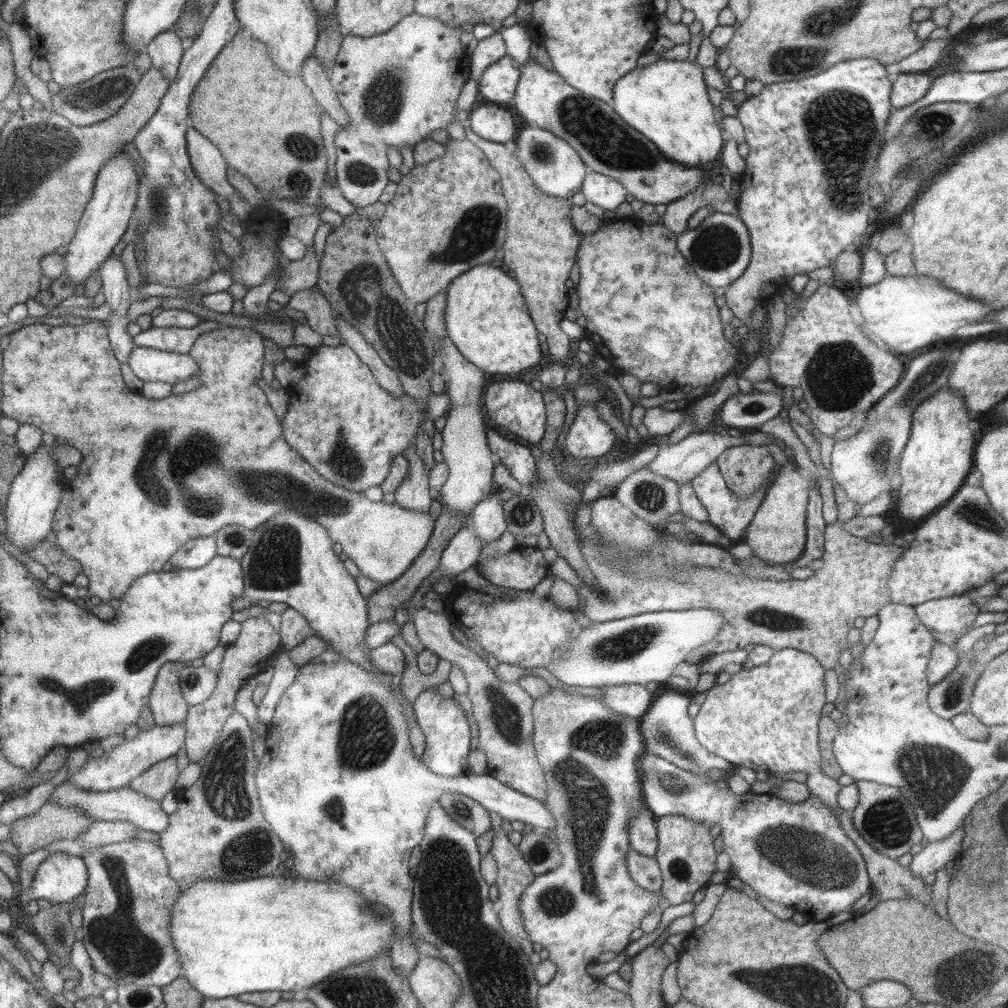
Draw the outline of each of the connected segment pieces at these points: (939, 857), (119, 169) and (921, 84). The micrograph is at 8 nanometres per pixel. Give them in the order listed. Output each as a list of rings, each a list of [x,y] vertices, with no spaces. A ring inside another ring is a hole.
[[[962,826],[954,831],[952,836],[928,843],[918,854],[913,855],[912,862],[908,866],[912,874],[916,878],[924,879],[946,866],[948,862],[955,860],[962,850],[964,833]]]
[[[122,150],[120,154],[110,158],[97,173],[92,198],[86,205],[80,224],[64,254],[65,274],[76,286],[84,284],[92,271],[100,270],[101,264],[112,254],[123,234],[131,230],[139,187],[138,172],[134,169],[132,160],[128,150]]]
[[[900,73],[898,80],[892,85],[890,95],[893,109],[904,108],[918,102],[933,85],[935,75],[927,73]]]

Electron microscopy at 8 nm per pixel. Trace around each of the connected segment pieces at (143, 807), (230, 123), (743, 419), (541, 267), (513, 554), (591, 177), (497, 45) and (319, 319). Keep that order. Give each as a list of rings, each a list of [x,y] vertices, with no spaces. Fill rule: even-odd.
[[[61,783],[50,793],[49,800],[51,804],[59,804],[68,808],[77,808],[84,814],[93,816],[96,821],[130,821],[139,829],[156,832],[166,830],[169,823],[169,817],[160,802],[148,798],[146,795],[139,793],[128,787],[96,792],[93,790],[80,789],[79,786],[72,783]]]
[[[247,29],[238,31],[213,60],[192,94],[190,123],[220,148],[230,167],[245,174],[257,186],[263,196],[261,205],[266,204],[266,195],[276,195],[279,199],[300,202],[301,205],[320,205],[321,192],[327,179],[328,158],[320,133],[320,113],[323,109],[301,76],[288,76],[280,72],[270,58],[264,43],[252,38]]]
[[[786,388],[781,393],[740,392],[720,406],[720,420],[731,428],[754,430],[780,414],[782,407],[787,406],[789,393]]]
[[[469,110],[458,111],[456,118],[464,127],[466,139],[480,148],[490,164],[501,174],[503,193],[509,206],[507,237],[501,258],[509,266],[509,270],[516,274],[515,280],[520,284],[530,316],[539,332],[547,336],[550,354],[570,368],[570,337],[561,329],[561,320],[569,308],[570,290],[566,286],[566,280],[570,278],[582,235],[576,230],[572,220],[573,203],[569,199],[543,193],[515,153],[509,152],[505,144],[478,137],[472,130]]]
[[[519,545],[508,554],[478,563],[474,568],[500,588],[532,591],[547,576],[550,565],[538,547]]]
[[[592,170],[585,176],[581,191],[588,202],[600,206],[604,211],[618,210],[618,206],[626,202],[628,196],[621,182]]]
[[[494,33],[492,37],[476,42],[476,49],[470,58],[471,78],[480,80],[486,68],[505,55],[507,55],[507,47],[500,33]]]
[[[316,286],[293,294],[288,305],[294,308],[294,310],[304,312],[307,320],[306,324],[314,332],[318,332],[318,334],[322,334],[324,337],[340,337],[342,344],[344,344],[344,338],[342,338],[339,328],[335,323],[331,304],[328,302],[325,294]]]

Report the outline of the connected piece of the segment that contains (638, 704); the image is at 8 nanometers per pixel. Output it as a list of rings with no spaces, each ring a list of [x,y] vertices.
[[[641,684],[606,685],[599,689],[603,692],[601,701],[608,710],[636,719],[650,708],[655,698],[653,692]]]

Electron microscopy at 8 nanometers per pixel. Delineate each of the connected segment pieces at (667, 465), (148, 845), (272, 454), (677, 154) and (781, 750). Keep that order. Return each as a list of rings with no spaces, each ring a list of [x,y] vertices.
[[[696,432],[685,436],[680,442],[674,444],[663,444],[659,446],[658,454],[654,460],[643,468],[651,470],[654,474],[659,474],[664,478],[678,483],[678,485],[691,484],[693,478],[696,478],[705,468],[708,468],[713,462],[717,462],[717,458],[731,446],[745,445],[747,440],[745,435],[731,436],[720,435],[719,433]]]
[[[130,839],[101,847],[86,849],[81,857],[88,869],[88,884],[82,897],[83,944],[95,971],[102,973],[113,985],[138,984],[162,988],[182,976],[182,966],[172,936],[173,906],[181,895],[179,882],[169,873],[168,861],[158,841]]]
[[[94,320],[93,323],[71,326],[52,326],[42,323],[24,325],[11,333],[8,346],[3,350],[3,385],[1,413],[8,418],[16,420],[20,424],[30,423],[41,428],[43,432],[50,433],[54,438],[77,448],[83,456],[79,473],[74,480],[65,480],[62,491],[60,506],[54,515],[52,532],[56,535],[55,545],[68,557],[74,558],[80,565],[81,571],[89,578],[89,594],[98,596],[103,602],[112,599],[120,599],[132,586],[132,583],[143,574],[160,572],[166,562],[176,554],[182,545],[194,538],[216,535],[224,526],[242,526],[244,529],[256,530],[260,524],[274,517],[274,514],[282,514],[286,510],[294,510],[312,518],[327,532],[333,543],[340,543],[342,550],[352,560],[357,568],[363,572],[363,576],[375,580],[381,586],[393,583],[399,579],[410,567],[420,553],[426,549],[427,541],[432,537],[435,520],[430,512],[414,512],[406,510],[400,505],[386,504],[386,502],[372,502],[363,493],[355,492],[344,487],[337,486],[322,478],[306,459],[297,453],[285,439],[281,423],[281,405],[264,394],[256,381],[262,378],[262,365],[265,363],[263,337],[258,331],[249,328],[224,327],[200,335],[190,349],[189,355],[197,362],[202,362],[201,387],[186,391],[184,394],[172,394],[162,399],[148,399],[142,392],[133,391],[122,380],[120,362],[113,353],[109,332],[102,325],[102,320]]]
[[[659,58],[648,66],[638,66],[628,75],[616,82],[611,107],[632,128],[642,132],[666,158],[679,162],[681,165],[698,166],[712,162],[722,154],[726,141],[719,121],[719,113],[708,97],[708,86],[704,82],[702,66],[692,64],[687,59],[672,60]]]
[[[777,649],[766,664],[750,670],[742,669],[726,683],[716,684],[708,691],[694,718],[697,739],[708,752],[721,756],[732,765],[756,772],[767,771],[769,774],[804,772],[811,796],[818,797],[827,807],[837,806],[841,785],[820,770],[820,765],[825,762],[819,747],[819,720],[827,697],[824,672],[826,669],[811,654],[798,649]]]

